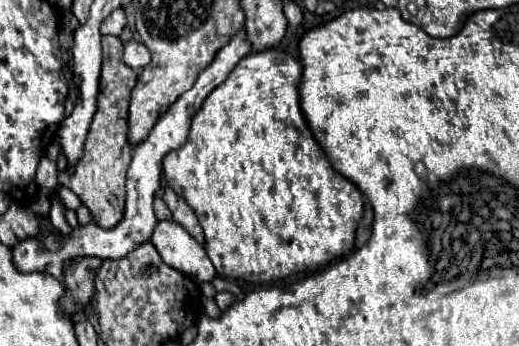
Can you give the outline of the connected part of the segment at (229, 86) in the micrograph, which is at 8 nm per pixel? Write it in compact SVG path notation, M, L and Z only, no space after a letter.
M265 49L265 51L245 55L237 63L237 67L231 71L231 75L219 87L215 87L211 91L211 95L203 101L201 109L197 111L197 115L191 121L191 131L189 131L187 143L163 157L165 181L195 211L195 215L197 215L197 219L203 227L203 233L205 233L205 251L207 251L211 263L215 265L215 269L221 277L243 279L243 281L251 281L251 283L271 283L271 281L285 279L285 277L299 273L299 271L315 271L315 269L325 267L327 263L331 263L339 257L345 257L353 251L355 229L357 229L357 225L363 217L363 195L351 181L345 181L345 177L341 177L331 167L327 155L323 153L323 149L315 141L315 137L313 137L313 133L311 133L311 129L305 121L305 115L301 111L301 103L299 103L301 75L303 75L301 63L285 51Z

